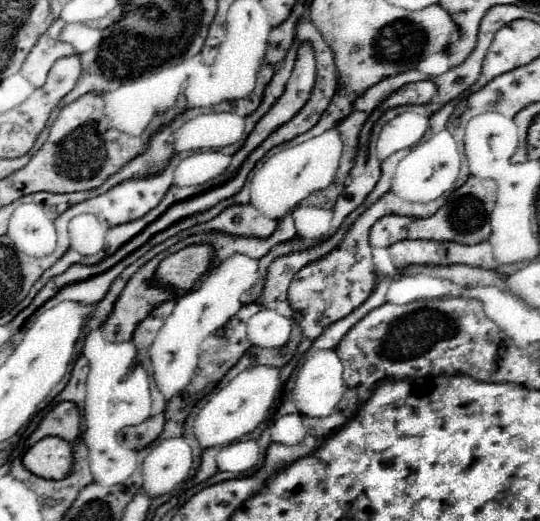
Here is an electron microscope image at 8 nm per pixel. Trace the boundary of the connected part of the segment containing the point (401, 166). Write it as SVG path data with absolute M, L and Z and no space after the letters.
M444 129L436 135L432 135L428 141L422 141L414 149L408 151L408 155L396 167L396 175L392 179L392 191L398 197L402 197L404 201L428 203L428 201L434 201L434 199L446 195L454 187L458 169L460 169L460 155L456 149L456 141Z

